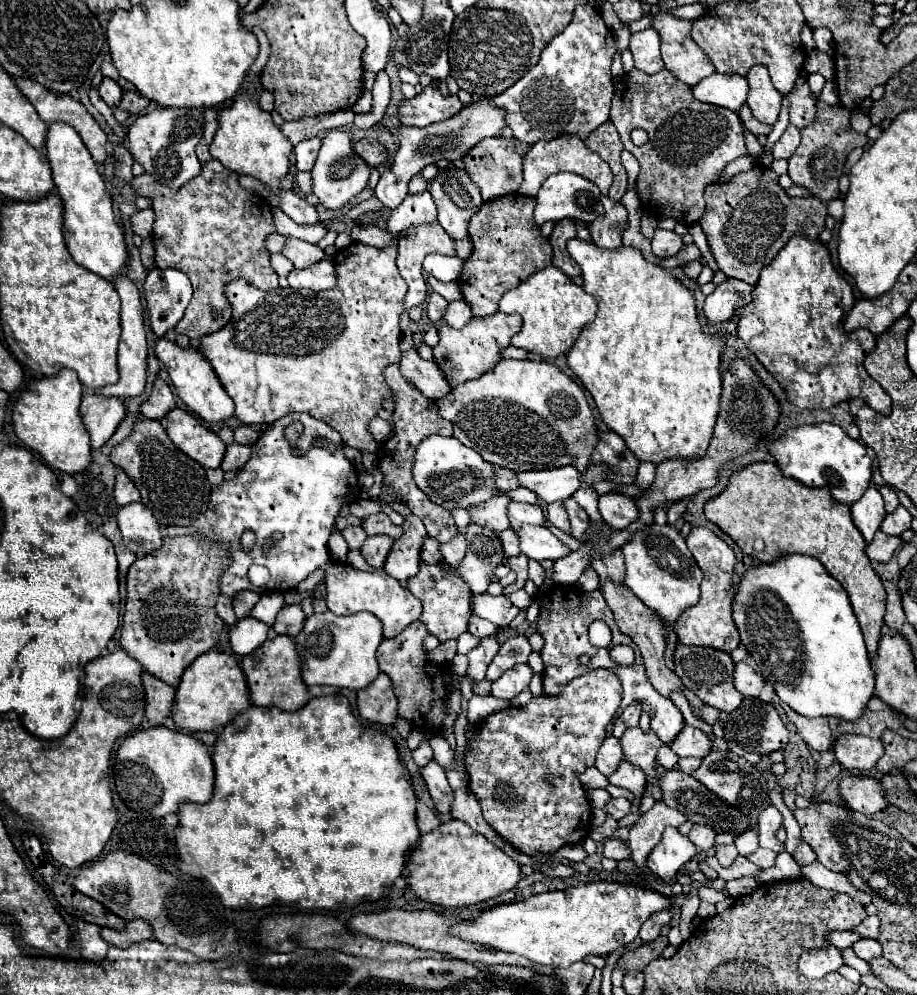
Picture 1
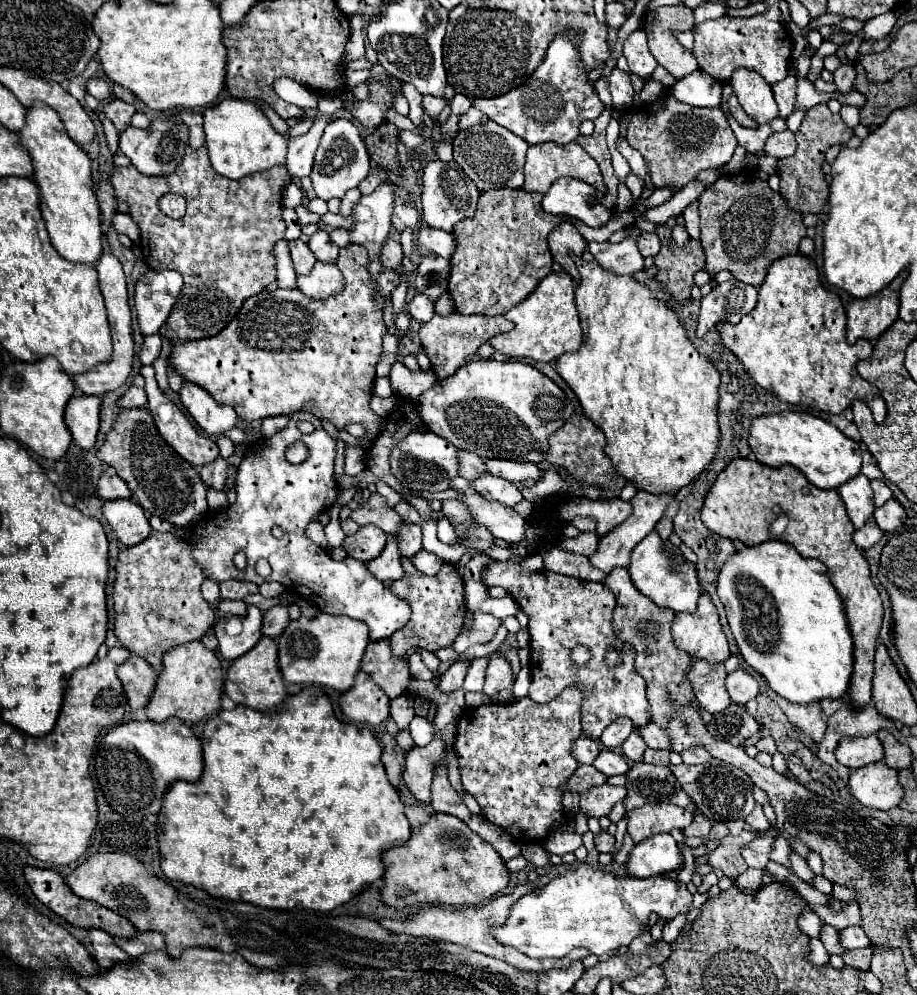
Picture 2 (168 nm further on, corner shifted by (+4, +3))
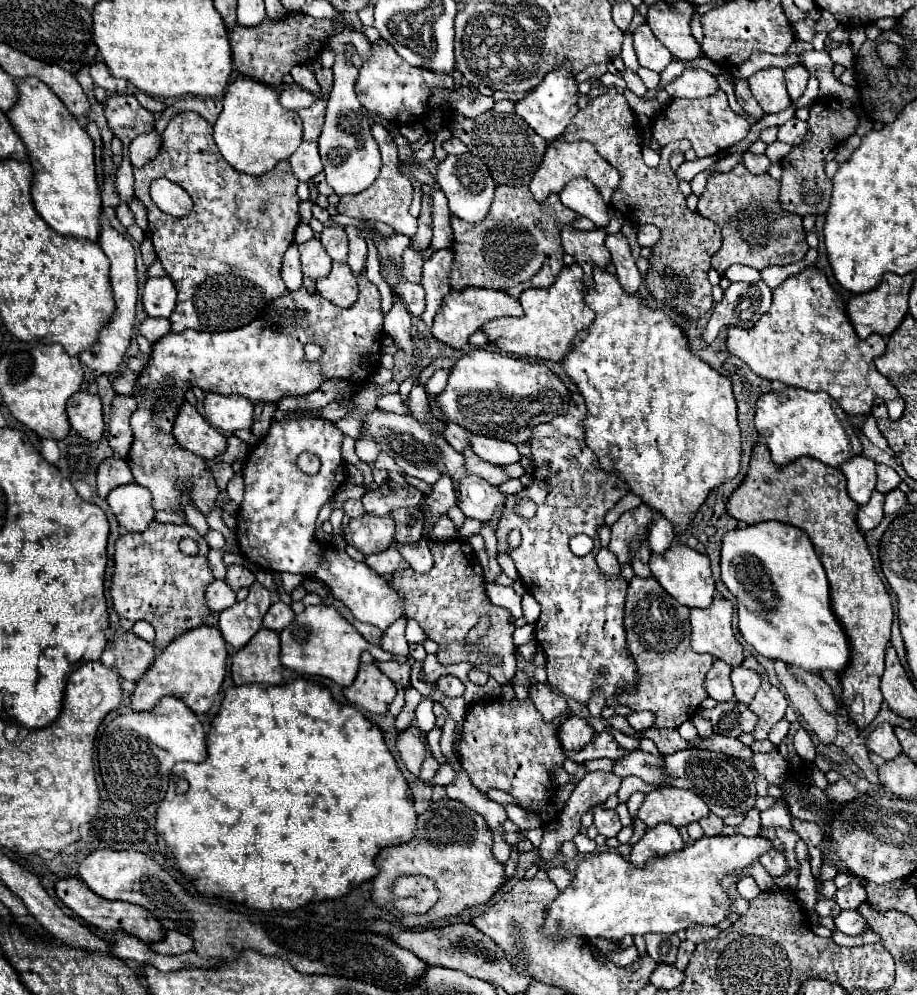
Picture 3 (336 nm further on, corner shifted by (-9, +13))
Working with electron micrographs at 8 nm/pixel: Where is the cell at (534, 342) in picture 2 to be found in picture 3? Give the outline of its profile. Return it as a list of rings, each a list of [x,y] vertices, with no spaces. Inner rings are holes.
[[[578,263],[564,267],[548,289],[526,289],[518,301],[524,309],[520,319],[502,317],[490,323],[484,323],[482,331],[492,345],[508,355],[542,359],[542,361],[562,361],[572,347],[572,339],[578,331],[588,329],[594,321],[594,311],[584,303],[584,285],[582,285],[582,267]]]

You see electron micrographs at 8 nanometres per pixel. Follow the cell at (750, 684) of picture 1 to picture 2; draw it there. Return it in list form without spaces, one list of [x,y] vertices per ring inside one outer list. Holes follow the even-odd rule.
[[[739,667],[727,675],[727,691],[729,691],[729,697],[737,705],[745,705],[747,701],[757,697],[759,685],[757,685],[753,675],[749,675],[743,667]]]

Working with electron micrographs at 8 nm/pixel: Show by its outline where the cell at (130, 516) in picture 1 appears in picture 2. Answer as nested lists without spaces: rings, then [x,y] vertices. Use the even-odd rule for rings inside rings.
[[[133,499],[105,501],[103,515],[117,533],[123,547],[137,545],[145,541],[145,537],[149,537],[151,533],[151,525],[145,517],[145,511]]]

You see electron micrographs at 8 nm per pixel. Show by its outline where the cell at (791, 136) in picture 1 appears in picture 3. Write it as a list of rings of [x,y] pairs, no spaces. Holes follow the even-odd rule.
[[[792,117],[784,125],[778,127],[778,139],[788,145],[794,145],[794,147],[804,141],[806,133],[808,133],[808,123],[800,121],[798,117]]]

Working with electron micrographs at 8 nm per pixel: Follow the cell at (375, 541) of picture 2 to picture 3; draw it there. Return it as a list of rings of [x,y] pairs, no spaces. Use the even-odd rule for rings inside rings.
[[[364,513],[358,519],[350,519],[344,527],[344,539],[364,555],[380,553],[394,543],[394,523],[390,517]]]

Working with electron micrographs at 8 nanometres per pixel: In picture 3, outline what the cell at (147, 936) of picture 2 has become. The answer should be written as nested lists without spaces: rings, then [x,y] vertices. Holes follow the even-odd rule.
[[[166,931],[166,937],[162,941],[150,943],[150,947],[162,955],[182,955],[192,951],[194,941],[190,939],[190,935],[184,935],[178,931]]]

